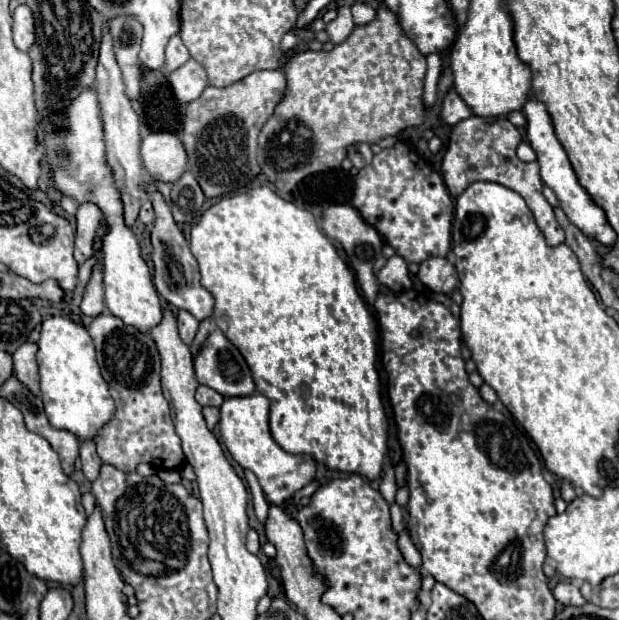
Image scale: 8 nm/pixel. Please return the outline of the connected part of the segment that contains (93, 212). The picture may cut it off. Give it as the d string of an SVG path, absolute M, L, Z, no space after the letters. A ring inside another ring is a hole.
M92 202L78 204L76 210L76 246L74 246L74 258L82 264L86 258L92 256L92 238L96 234L96 228L102 220L100 208Z

